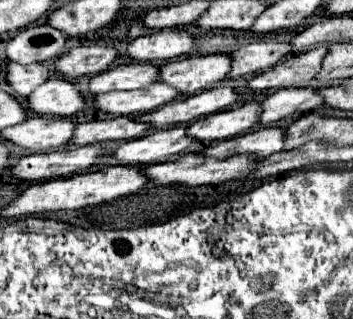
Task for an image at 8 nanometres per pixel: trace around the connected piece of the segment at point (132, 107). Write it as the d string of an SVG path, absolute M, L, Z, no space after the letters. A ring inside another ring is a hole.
M149 84L141 90L129 90L129 92L109 92L95 96L95 110L101 110L105 114L113 116L135 116L151 112L159 106L165 106L179 94L169 88L167 84Z

